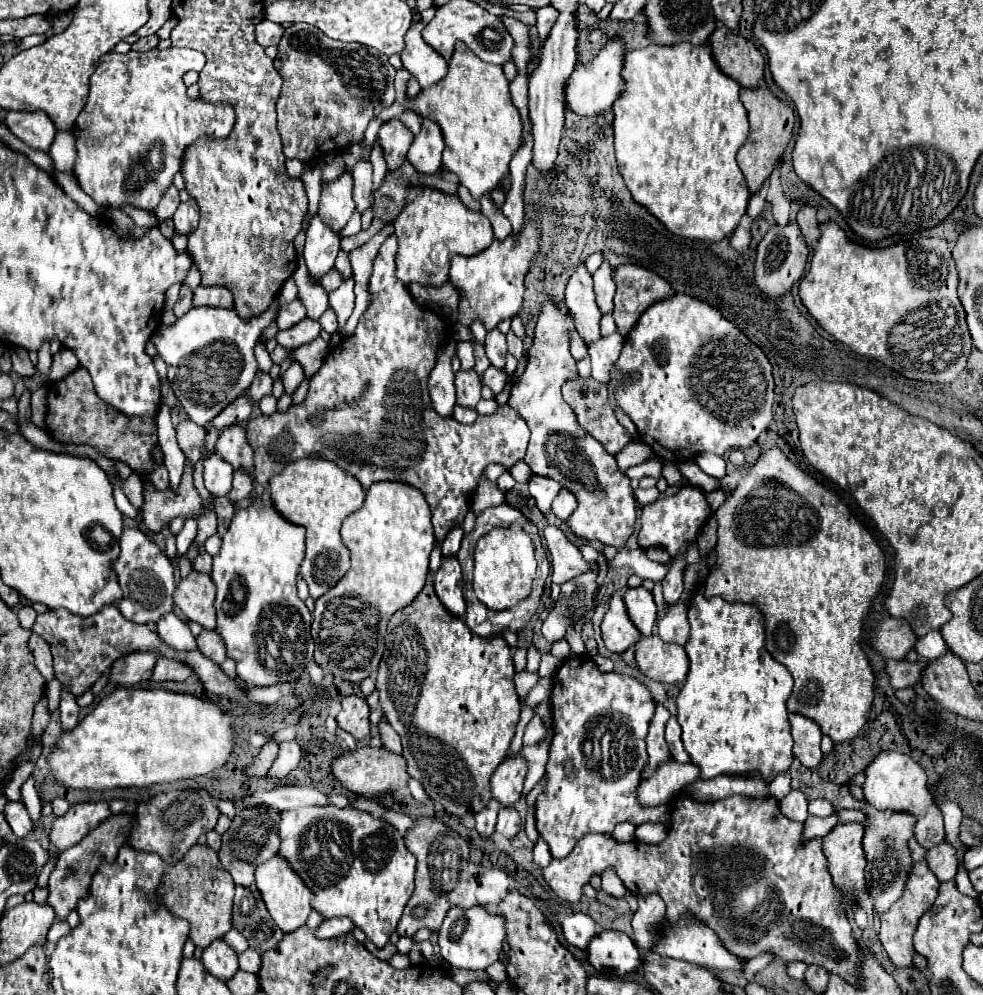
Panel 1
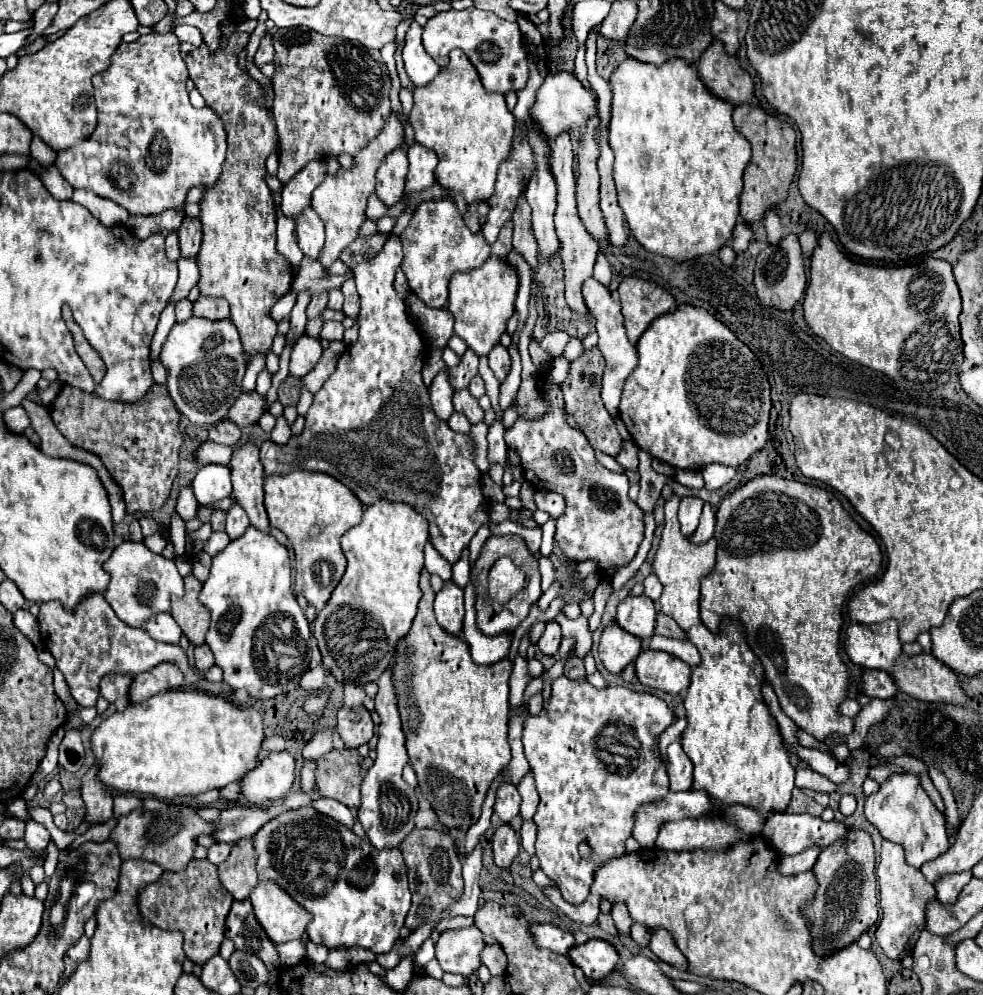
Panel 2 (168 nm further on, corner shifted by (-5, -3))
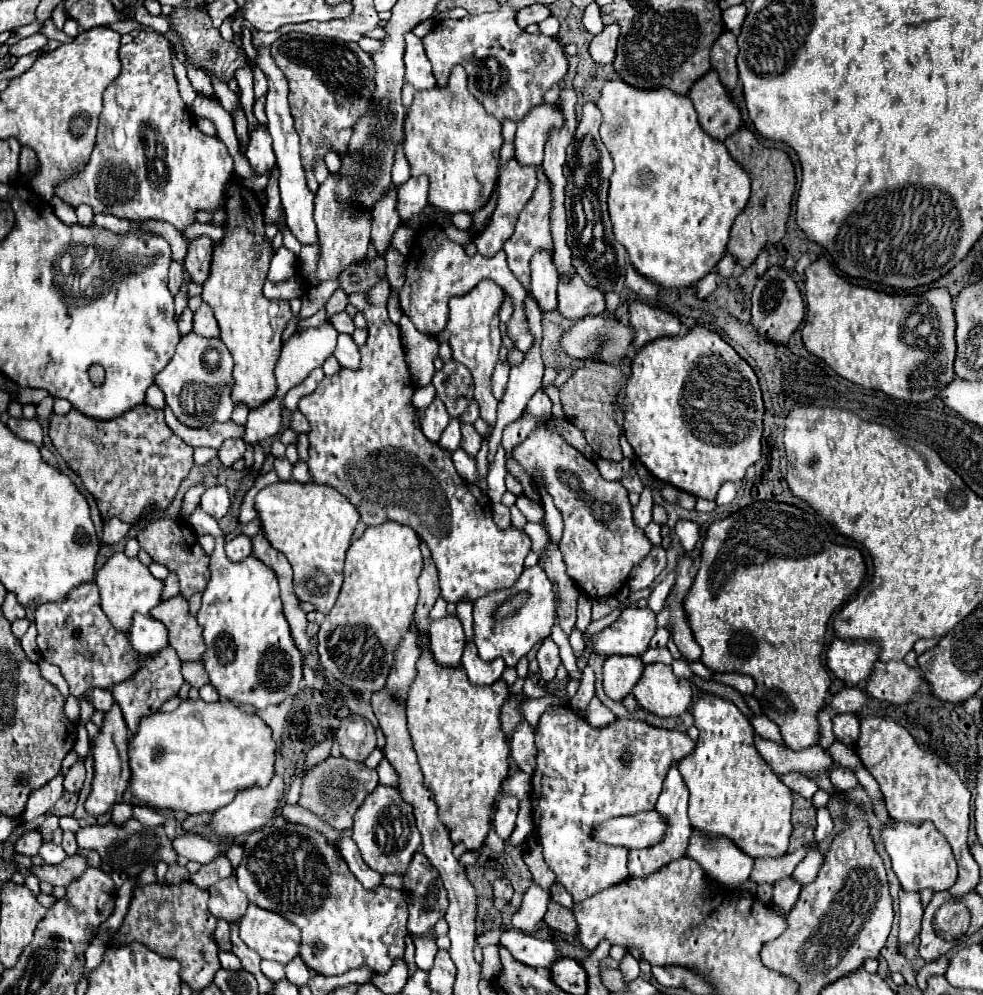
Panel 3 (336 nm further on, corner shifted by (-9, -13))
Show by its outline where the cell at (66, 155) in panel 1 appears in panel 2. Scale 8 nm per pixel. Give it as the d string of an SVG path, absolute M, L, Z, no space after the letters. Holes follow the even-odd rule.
M32 137L32 141L30 141L30 157L44 167L54 165L54 159L56 159L56 155L48 151L48 145L42 145L42 141L38 137Z

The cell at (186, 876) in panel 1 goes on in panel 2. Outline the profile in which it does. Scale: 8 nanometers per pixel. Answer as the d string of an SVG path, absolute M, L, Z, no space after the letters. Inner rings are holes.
M202 859L202 861L190 861L186 865L184 871L180 873L172 873L172 871L164 871L162 877L146 887L142 887L138 891L138 911L142 915L142 919L146 919L148 923L156 925L158 929L166 929L166 931L180 931L184 935L184 953L186 957L194 963L194 965L204 965L208 959L212 959L218 949L220 949L220 943L224 939L224 921L226 921L226 915L230 911L230 905L232 905L232 895L222 887L220 879L218 879L218 869L216 865L212 865L208 859Z

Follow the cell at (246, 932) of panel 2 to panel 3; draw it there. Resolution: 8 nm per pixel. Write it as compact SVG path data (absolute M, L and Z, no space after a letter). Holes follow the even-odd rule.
M220 921L216 927L216 943L218 947L224 949L232 949L232 941L230 941L230 921Z

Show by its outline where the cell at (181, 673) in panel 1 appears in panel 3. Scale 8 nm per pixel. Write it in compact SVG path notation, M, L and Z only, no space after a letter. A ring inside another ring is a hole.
M166 647L164 651L160 651L156 655L145 656L144 663L142 663L142 671L138 671L132 679L128 679L124 683L118 683L112 689L112 695L116 695L116 703L122 709L122 715L126 719L126 725L128 725L130 733L136 731L138 721L144 715L156 713L164 701L168 701L170 697L178 695L182 683L184 683L182 661L180 661L180 657L176 655L176 651L172 647Z

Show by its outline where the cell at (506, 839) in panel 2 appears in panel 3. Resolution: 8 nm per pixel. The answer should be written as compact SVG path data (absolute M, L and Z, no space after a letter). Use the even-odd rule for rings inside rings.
M500 877L494 881L494 897L504 897L504 899L512 897L512 885L508 877Z

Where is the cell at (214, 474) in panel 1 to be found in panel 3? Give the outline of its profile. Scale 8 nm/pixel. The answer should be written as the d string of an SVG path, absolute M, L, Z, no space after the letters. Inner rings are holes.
M214 485L208 487L202 493L202 501L200 501L200 509L206 511L208 515L212 515L214 519L220 519L228 513L230 509L230 493L224 485Z

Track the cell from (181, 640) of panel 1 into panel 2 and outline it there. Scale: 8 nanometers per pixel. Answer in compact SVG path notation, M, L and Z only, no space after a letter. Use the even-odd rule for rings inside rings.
M158 613L156 617L150 617L144 627L142 627L150 637L154 637L156 641L162 641L162 643L178 643L182 633L180 633L180 627L176 625L176 621L172 619L170 613Z

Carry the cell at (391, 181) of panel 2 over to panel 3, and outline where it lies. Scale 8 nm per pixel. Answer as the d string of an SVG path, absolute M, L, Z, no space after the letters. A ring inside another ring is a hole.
M392 187L388 193L382 195L382 199L372 209L372 243L378 251L378 255L384 255L386 247L390 245L390 237L396 231L396 227L402 223L398 211L398 195L396 187Z

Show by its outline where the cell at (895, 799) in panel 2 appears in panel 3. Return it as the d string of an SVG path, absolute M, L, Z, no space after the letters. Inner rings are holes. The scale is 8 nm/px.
M890 819L890 823L882 827L880 837L892 859L892 869L900 879L904 891L922 891L926 887L934 891L946 891L956 881L958 871L954 853L948 847L946 837L940 831L936 831L934 823L924 821L922 825L914 825L908 821Z

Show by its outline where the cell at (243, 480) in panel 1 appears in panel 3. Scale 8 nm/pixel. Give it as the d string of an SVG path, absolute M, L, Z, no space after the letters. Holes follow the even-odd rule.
M246 535L234 537L230 543L226 543L226 555L232 561L240 561L240 559L252 555L252 541L250 541L250 537L246 537Z

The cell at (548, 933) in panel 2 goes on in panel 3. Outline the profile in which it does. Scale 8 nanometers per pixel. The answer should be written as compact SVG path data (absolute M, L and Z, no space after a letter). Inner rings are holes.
M520 929L504 931L500 937L500 943L512 951L514 959L520 959L530 967L550 967L558 959L554 941L538 939Z

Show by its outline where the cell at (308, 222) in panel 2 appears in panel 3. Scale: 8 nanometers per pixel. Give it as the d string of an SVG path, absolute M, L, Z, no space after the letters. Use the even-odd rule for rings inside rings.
M270 47L258 49L258 61L256 65L266 73L268 77L268 95L266 95L266 115L268 115L268 131L274 139L274 155L276 163L280 167L280 195L282 195L282 207L286 211L286 225L296 235L296 239L302 245L314 245L318 243L318 229L312 219L314 211L314 193L306 185L304 169L300 163L300 139L294 129L294 119L290 115L288 107L288 83L284 73L276 67L276 63L270 57Z

